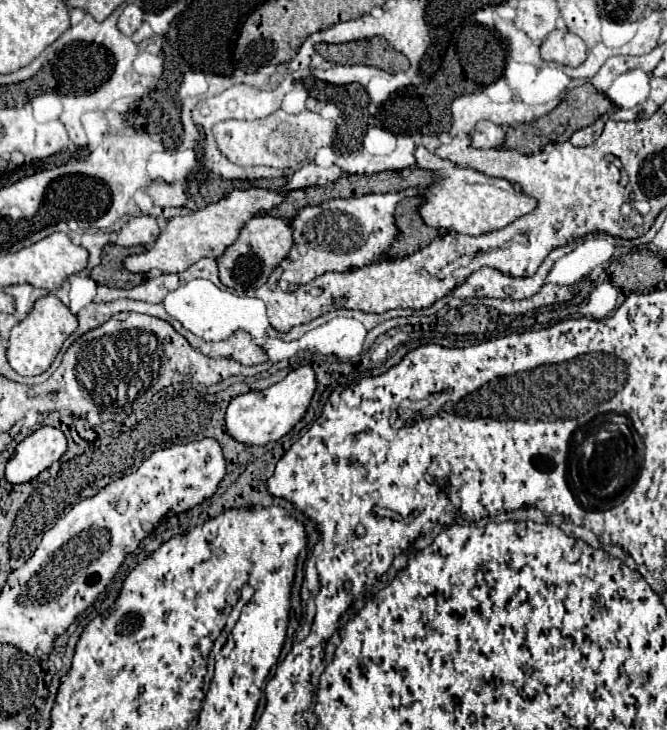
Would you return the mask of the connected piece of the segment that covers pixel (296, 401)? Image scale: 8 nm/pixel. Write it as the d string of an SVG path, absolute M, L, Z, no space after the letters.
M300 366L292 370L284 380L280 380L278 384L272 384L266 390L236 396L226 410L226 428L230 436L242 444L256 444L256 446L280 440L304 418L316 386L318 382L316 382L314 368Z

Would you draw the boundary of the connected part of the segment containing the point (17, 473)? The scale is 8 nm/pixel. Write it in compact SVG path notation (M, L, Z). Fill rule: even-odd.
M42 426L16 446L16 452L6 464L6 480L10 484L30 482L52 462L58 462L64 452L64 432L54 426Z

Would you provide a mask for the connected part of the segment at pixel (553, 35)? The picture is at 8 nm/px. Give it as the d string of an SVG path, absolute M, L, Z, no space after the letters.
M554 30L542 42L540 54L542 54L542 60L546 62L556 62L564 66L580 66L586 60L588 48L580 36L568 30L566 32Z

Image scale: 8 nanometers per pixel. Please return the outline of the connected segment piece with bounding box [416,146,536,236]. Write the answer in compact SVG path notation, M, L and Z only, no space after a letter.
M422 146L416 148L416 160L418 160L416 162L418 168L434 172L434 180L424 192L424 204L418 206L418 214L432 228L450 230L456 234L480 236L480 234L508 226L516 218L534 210L536 206L534 198L526 196L522 190L518 190L508 180L486 176L474 168L456 166L448 160L434 156Z

